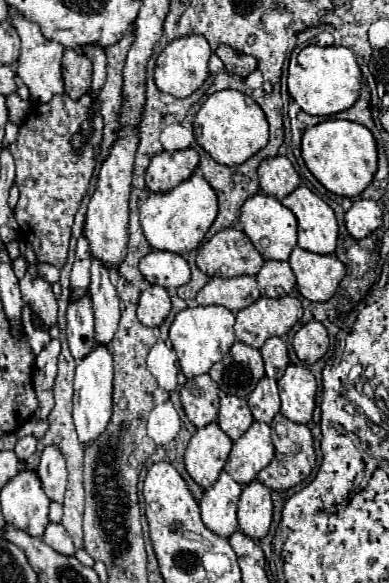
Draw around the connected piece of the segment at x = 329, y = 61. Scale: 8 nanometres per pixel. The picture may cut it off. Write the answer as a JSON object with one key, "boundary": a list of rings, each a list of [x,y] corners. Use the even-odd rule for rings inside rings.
{"boundary":[[[308,45],[290,59],[288,93],[308,115],[334,115],[350,109],[360,95],[360,67],[348,47]]]}

